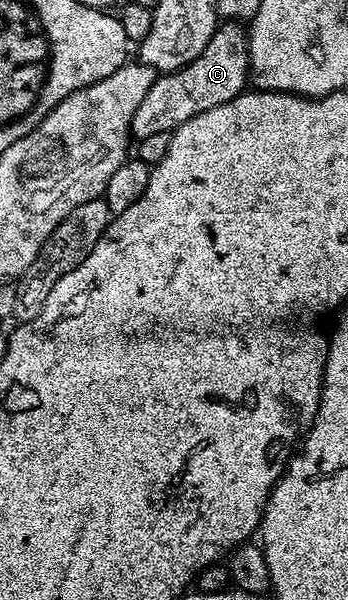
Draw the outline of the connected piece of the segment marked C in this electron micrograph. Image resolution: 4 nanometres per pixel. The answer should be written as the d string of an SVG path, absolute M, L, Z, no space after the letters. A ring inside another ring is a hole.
M237 20L222 21L211 36L207 48L203 48L203 52L199 52L191 64L162 73L153 81L139 108L135 108L135 116L131 120L134 139L177 130L187 120L199 116L199 112L227 104L227 100L243 93L250 81L249 40L241 26L242 23Z

